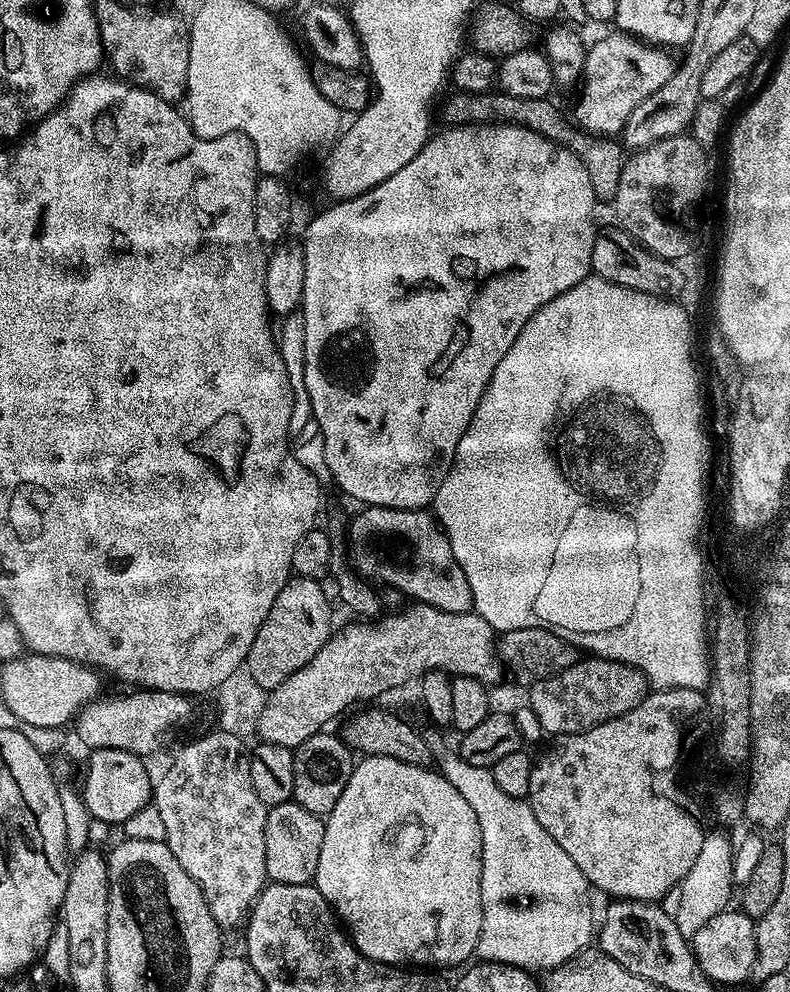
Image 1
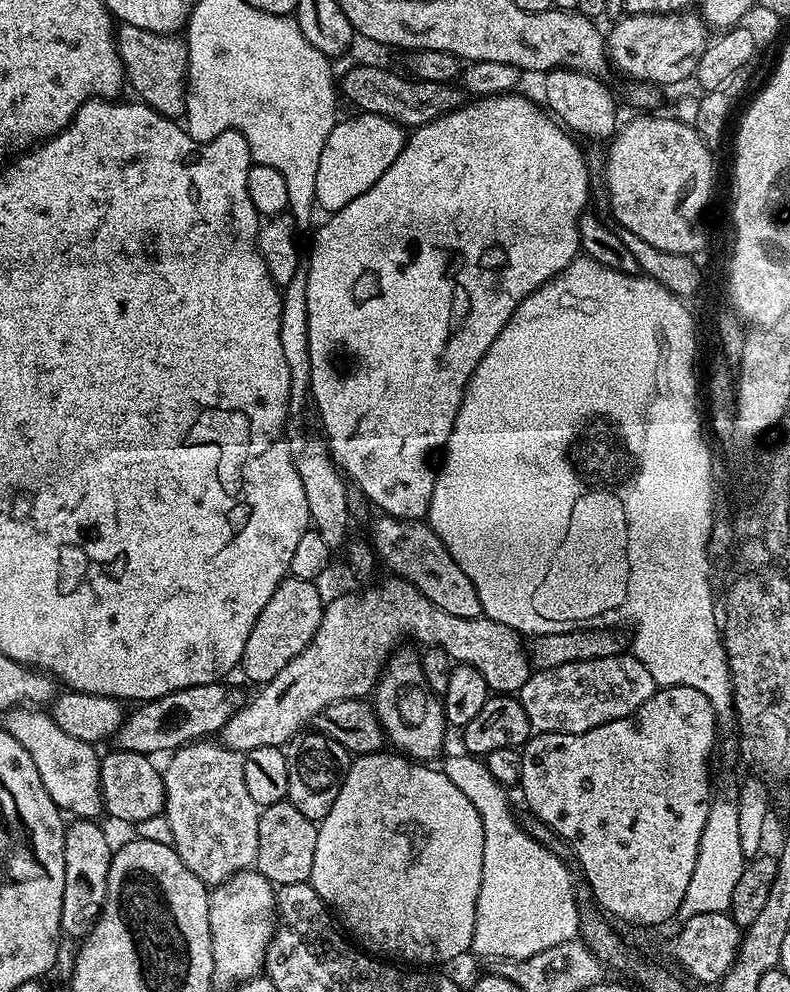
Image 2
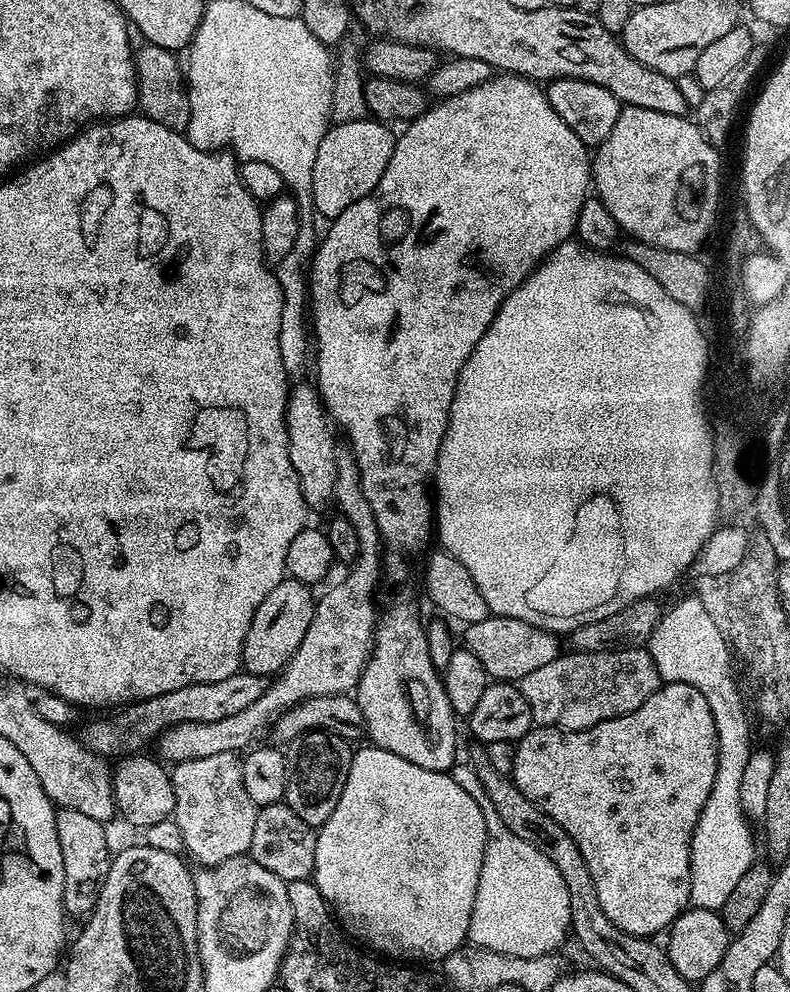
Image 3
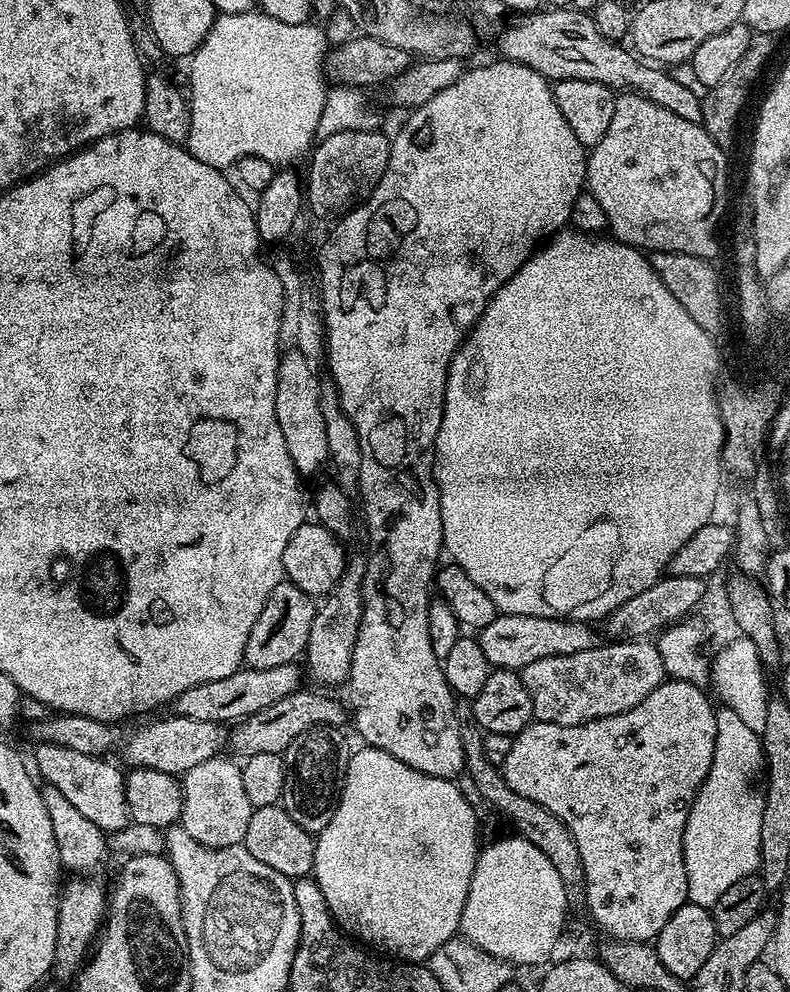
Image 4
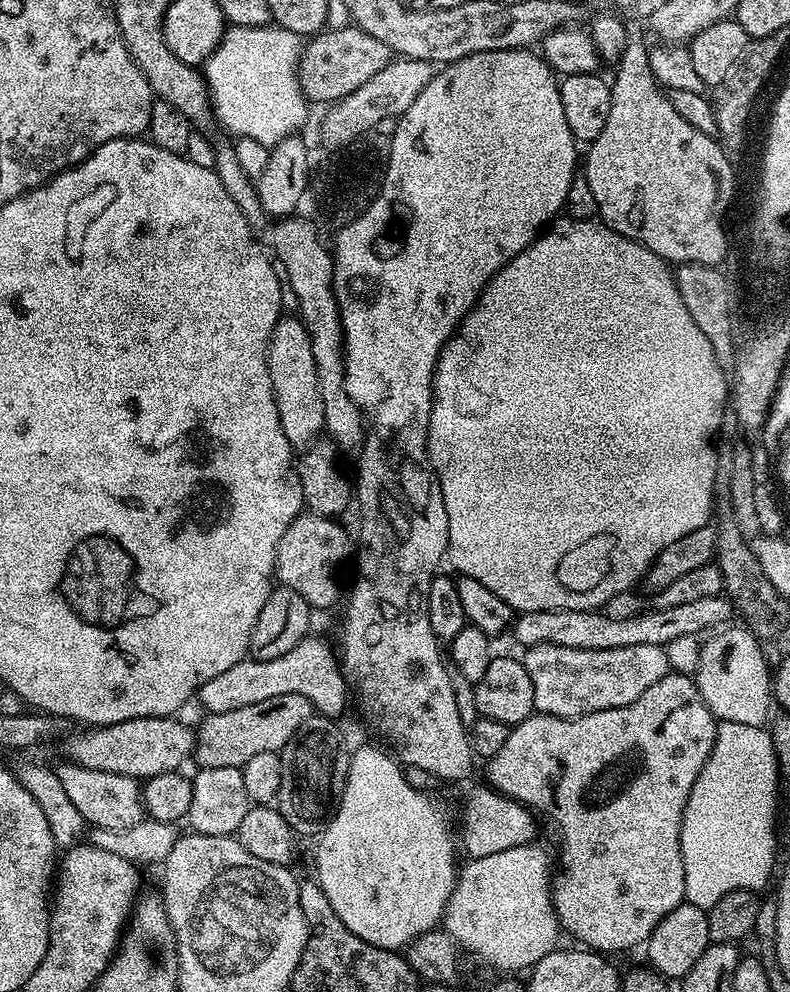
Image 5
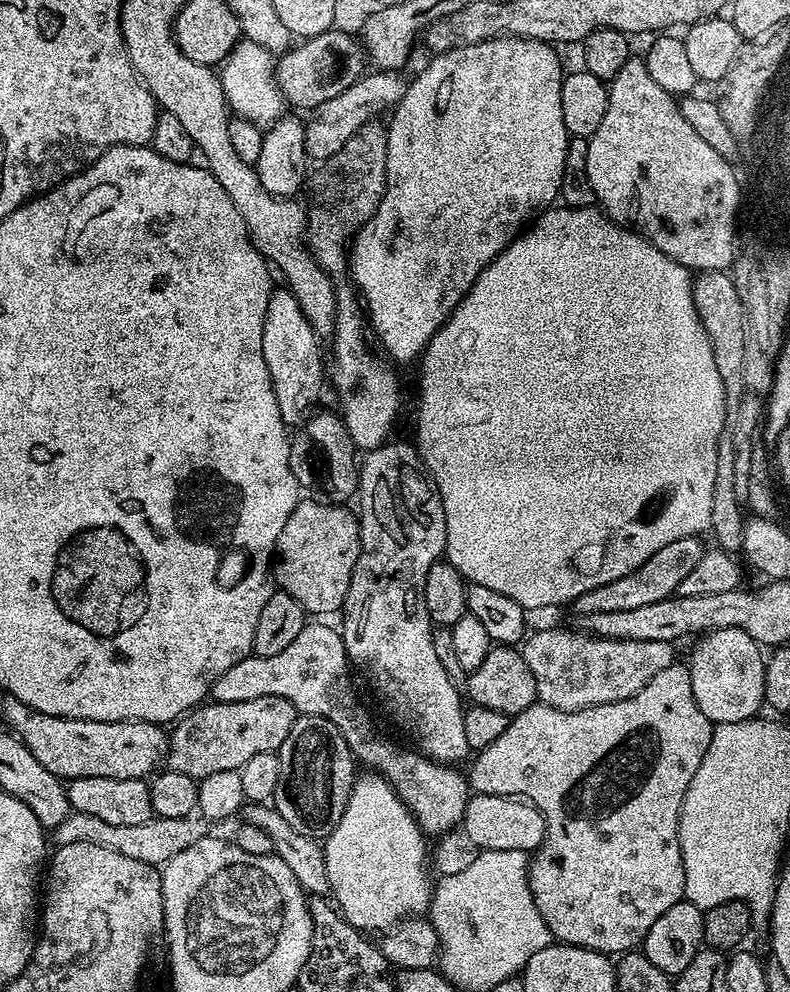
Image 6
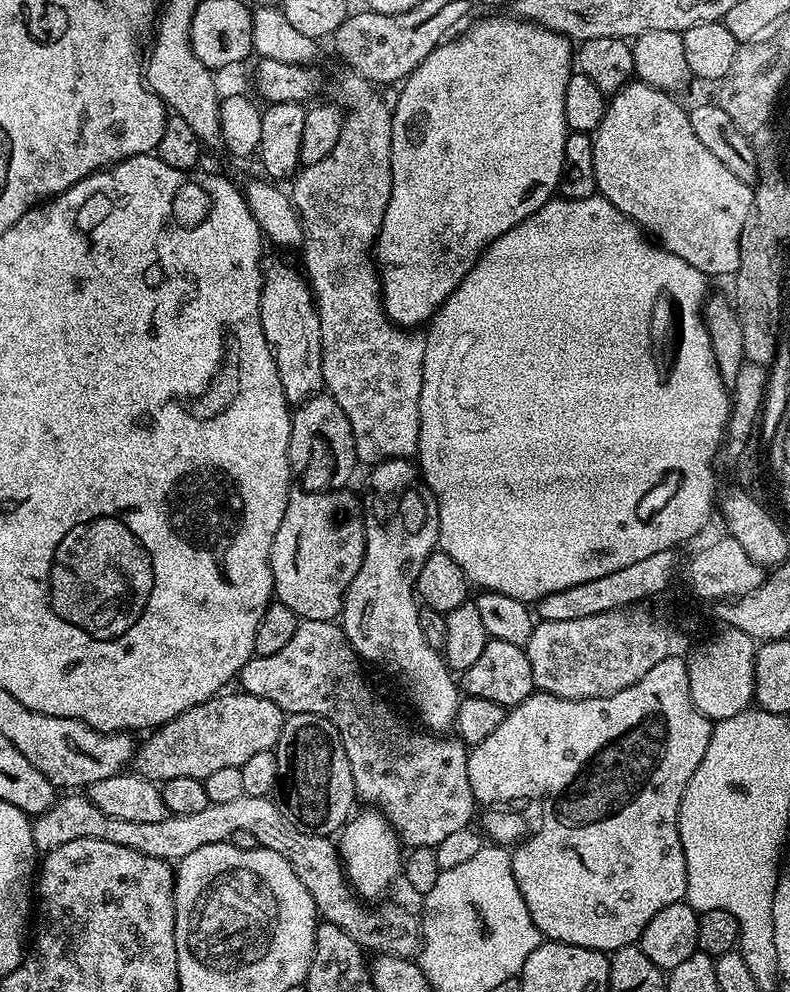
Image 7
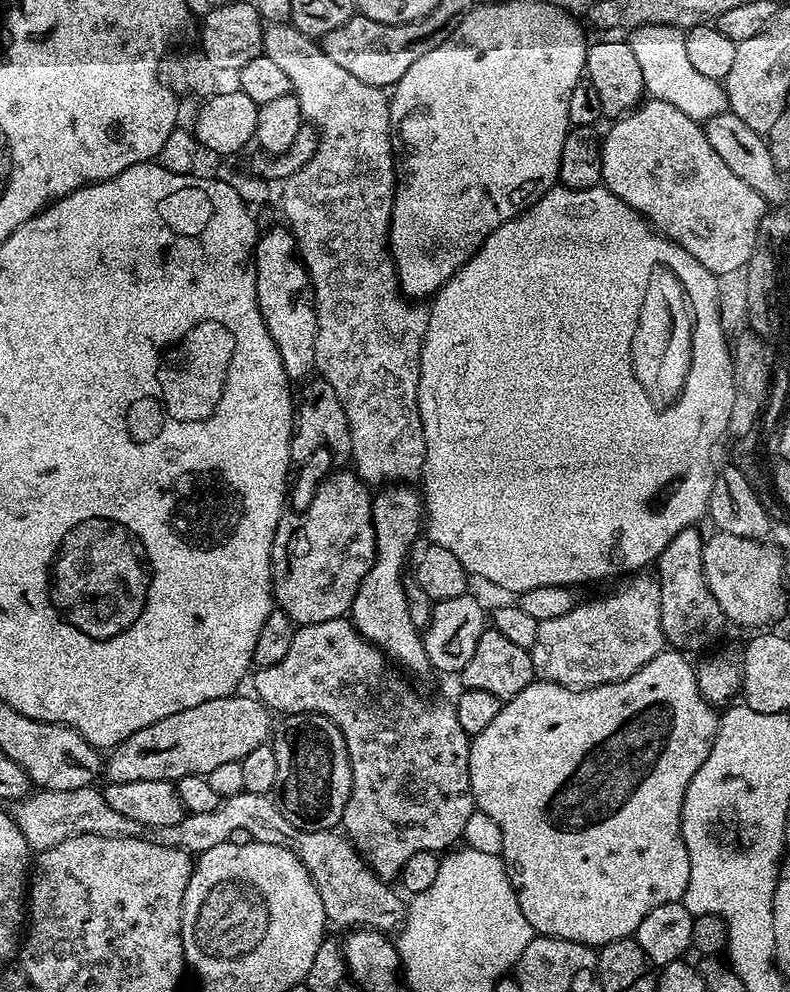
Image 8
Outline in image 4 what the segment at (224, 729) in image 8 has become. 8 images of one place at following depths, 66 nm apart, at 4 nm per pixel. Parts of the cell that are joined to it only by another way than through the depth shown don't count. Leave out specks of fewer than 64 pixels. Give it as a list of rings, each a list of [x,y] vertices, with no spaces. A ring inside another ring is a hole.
[[[301,686],[296,691],[278,698],[278,702],[244,717],[230,732],[230,748],[232,746],[237,752],[235,755],[247,758],[254,754],[274,754],[275,752],[283,754],[290,746],[290,742],[294,742],[298,734],[306,734],[306,730],[321,726],[340,726],[340,723],[346,720],[345,705],[343,703],[340,705],[334,697],[327,696],[324,693],[327,691],[316,691],[320,692],[311,692],[307,686]]]

